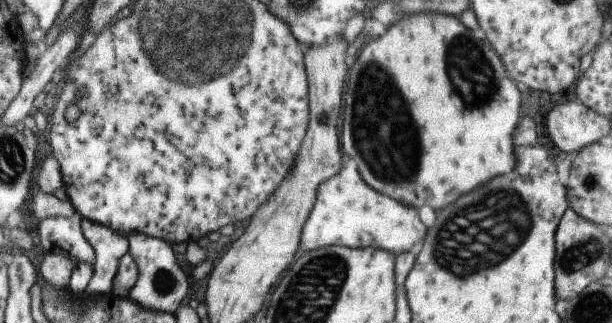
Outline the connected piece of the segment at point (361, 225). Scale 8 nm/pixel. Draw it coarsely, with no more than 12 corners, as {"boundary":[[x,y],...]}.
{"boundary":[[356,163],[316,189],[304,252],[421,244],[414,207],[369,187]]}

